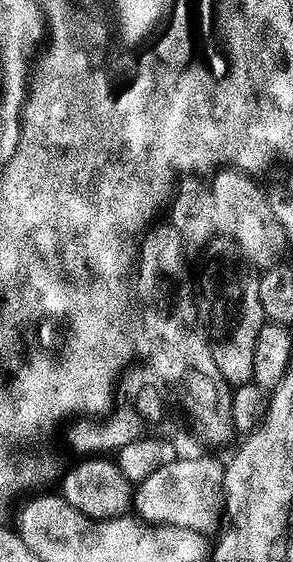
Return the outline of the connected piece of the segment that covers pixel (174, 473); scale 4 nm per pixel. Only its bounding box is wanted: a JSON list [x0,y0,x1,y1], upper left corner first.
[132,456,224,537]

